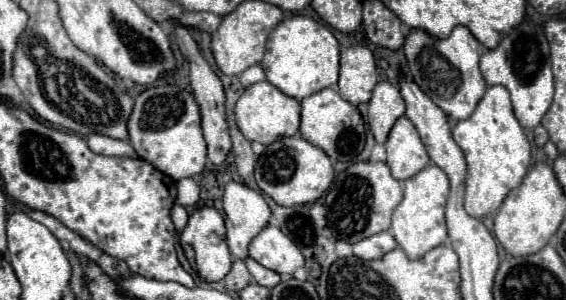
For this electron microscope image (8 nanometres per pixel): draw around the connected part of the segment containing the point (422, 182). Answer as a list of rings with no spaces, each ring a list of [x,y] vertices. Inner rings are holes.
[[[427,165],[417,175],[406,180],[397,179],[397,181],[403,189],[403,197],[401,197],[399,207],[391,213],[391,227],[387,231],[393,233],[397,245],[407,253],[409,259],[419,259],[433,247],[447,241],[445,203],[447,203],[447,195],[449,195],[449,179],[445,175],[445,171],[439,169],[437,165]]]

